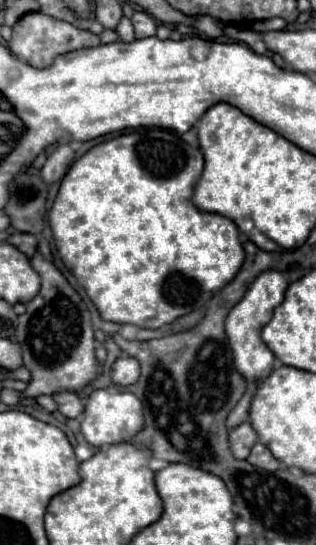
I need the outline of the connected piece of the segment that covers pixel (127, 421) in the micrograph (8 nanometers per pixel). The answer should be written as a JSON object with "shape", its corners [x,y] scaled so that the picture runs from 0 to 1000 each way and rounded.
{"shape":[[[294,716],[269,734],[269,756],[256,771],[256,793],[269,807],[301,818],[351,818],[370,811],[396,811],[396,796],[421,800],[446,789],[453,767],[446,767],[446,738],[415,719],[345,719],[345,716]]]}

